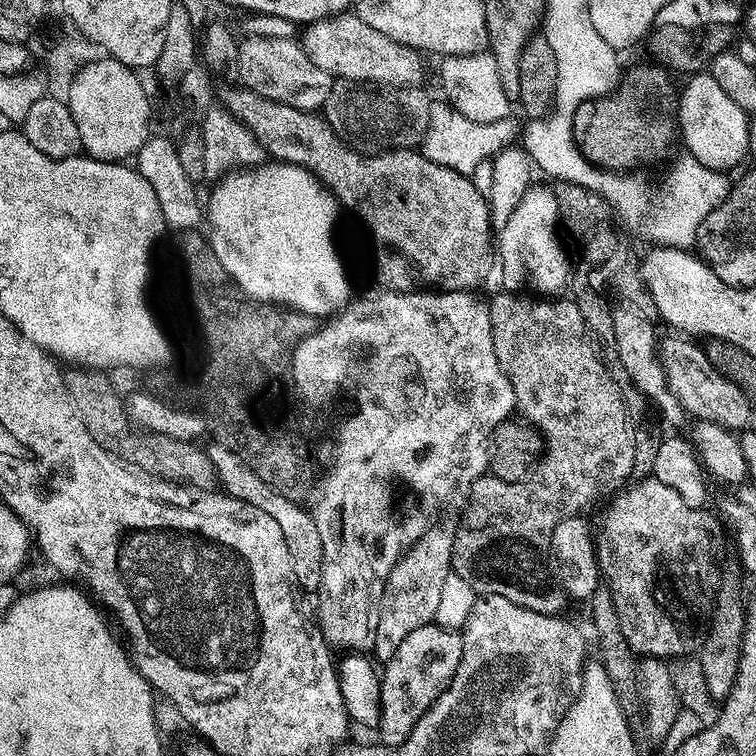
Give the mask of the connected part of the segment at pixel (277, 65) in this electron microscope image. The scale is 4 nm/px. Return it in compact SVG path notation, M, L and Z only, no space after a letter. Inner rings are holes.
M265 36L241 39L236 70L239 83L243 87L262 94L262 98L270 98L274 102L294 106L303 112L316 112L323 109L334 83L334 77L326 70L314 66L314 62L310 62L303 43L295 39L266 38Z

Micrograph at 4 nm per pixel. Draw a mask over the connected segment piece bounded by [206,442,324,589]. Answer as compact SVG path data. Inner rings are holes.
M215 442L209 443L209 445L207 445L206 451L219 487L227 495L238 498L250 506L258 506L258 510L263 510L264 513L270 514L270 518L274 518L274 522L278 524L278 530L282 532L282 538L286 542L286 550L290 556L291 579L301 589L304 589L308 584L313 584L319 589L320 567L324 561L324 551L322 550L322 542L318 538L318 526L314 526L312 521L311 511L307 507L299 508L291 500L293 498L291 495L277 492L275 488L270 487L266 482L262 482L262 478L258 478L258 474L254 474L254 470L246 467L236 457L236 453L231 452L226 446Z

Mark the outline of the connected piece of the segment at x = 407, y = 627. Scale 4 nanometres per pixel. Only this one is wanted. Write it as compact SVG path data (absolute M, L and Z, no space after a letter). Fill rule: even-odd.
M429 527L422 534L422 538L418 538L412 543L412 547L400 557L400 561L390 570L382 590L380 606L376 610L376 626L372 630L370 652L373 657L376 655L380 662L386 662L394 654L394 650L398 650L398 646L402 646L405 638L412 631L418 630L418 626L426 626L435 621L442 582L446 579L446 574L452 571L452 538L453 533L449 529L447 532L444 528Z

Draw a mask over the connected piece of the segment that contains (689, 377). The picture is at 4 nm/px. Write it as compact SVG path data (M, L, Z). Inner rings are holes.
M672 334L668 341L661 343L658 348L658 355L664 373L668 379L670 390L674 394L674 398L678 398L680 405L684 407L685 413L690 417L696 416L697 421L705 420L706 422L714 422L718 426L729 430L744 430L749 427L748 419L754 416L754 409L748 405L748 399L744 391L736 386L730 378L726 377L715 368L710 362L707 351L703 347L699 348L699 343L693 342L691 339L685 338L680 334Z

